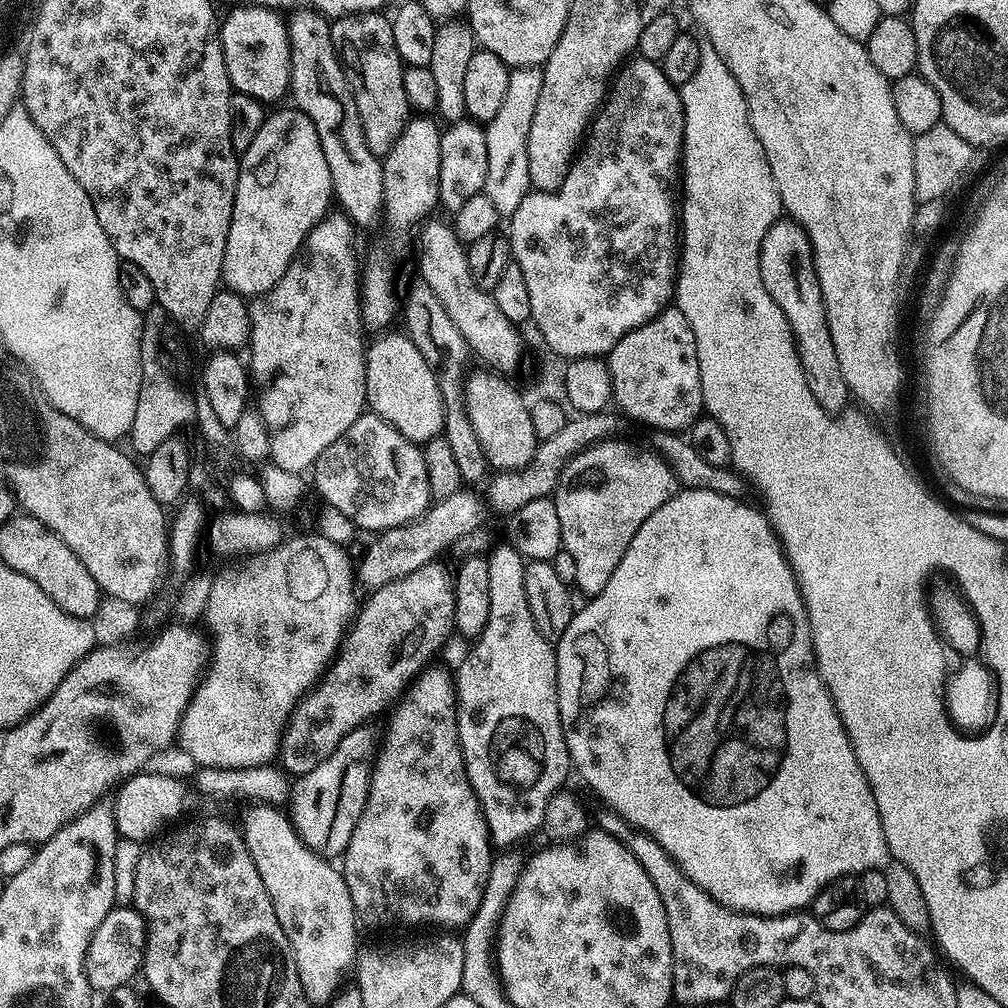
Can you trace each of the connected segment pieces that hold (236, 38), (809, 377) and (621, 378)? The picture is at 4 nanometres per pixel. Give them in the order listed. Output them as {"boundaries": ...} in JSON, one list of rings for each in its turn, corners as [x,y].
{"boundaries":[[[[248,2],[245,8],[234,9],[225,20],[223,17],[219,29],[222,54],[233,89],[258,98],[266,106],[275,105],[280,102],[275,100],[283,96],[285,99],[290,92],[290,42],[285,17],[279,11]]],[[[780,218],[772,223],[762,238],[760,269],[770,298],[774,298],[782,314],[786,314],[792,341],[796,344],[796,357],[800,359],[810,394],[814,394],[822,410],[833,414],[845,411],[849,407],[850,393],[846,378],[842,378],[842,366],[838,366],[838,354],[834,354],[834,342],[826,322],[826,306],[822,302],[822,290],[812,261],[812,244],[795,220]]],[[[669,306],[650,322],[630,330],[606,359],[612,379],[612,398],[625,417],[628,415],[645,424],[648,430],[679,433],[691,429],[701,419],[704,399],[696,339],[680,308]]]]}

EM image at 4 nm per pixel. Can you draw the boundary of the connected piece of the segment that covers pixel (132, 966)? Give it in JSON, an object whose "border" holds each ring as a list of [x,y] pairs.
{"border":[[[113,906],[110,914],[106,914],[106,918],[102,918],[102,926],[98,926],[98,930],[94,930],[94,934],[88,943],[88,949],[84,955],[84,973],[88,979],[88,984],[93,993],[111,994],[118,986],[123,984],[131,985],[132,975],[141,971],[144,962],[144,938],[146,929],[144,927],[144,918],[132,906]]]}

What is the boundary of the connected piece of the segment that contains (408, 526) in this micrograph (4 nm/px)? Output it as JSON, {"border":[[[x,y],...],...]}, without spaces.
{"border":[[[461,490],[450,494],[450,498],[445,500],[437,500],[424,512],[417,520],[406,522],[402,526],[394,526],[388,528],[385,532],[379,533],[375,537],[376,540],[364,552],[364,561],[358,564],[358,580],[361,585],[364,584],[368,590],[380,588],[383,584],[389,584],[392,580],[400,580],[406,574],[410,574],[414,570],[418,570],[422,566],[433,563],[447,548],[451,549],[464,534],[479,527],[482,524],[482,515],[484,508],[480,505],[480,500],[472,492]]]}

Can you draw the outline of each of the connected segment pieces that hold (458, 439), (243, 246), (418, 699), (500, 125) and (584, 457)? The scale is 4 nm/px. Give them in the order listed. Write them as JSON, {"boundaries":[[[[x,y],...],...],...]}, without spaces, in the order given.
{"boundaries":[[[[422,282],[416,285],[405,295],[402,300],[402,320],[406,327],[406,335],[422,350],[422,358],[430,367],[436,369],[440,377],[440,393],[444,399],[444,430],[442,438],[450,442],[450,450],[454,454],[454,463],[458,465],[461,481],[483,481],[489,475],[488,460],[484,457],[484,448],[478,442],[478,436],[474,434],[474,428],[470,426],[470,420],[464,409],[463,380],[466,374],[468,360],[470,361],[470,349],[462,334],[458,334],[458,326],[450,322],[450,314],[442,310],[442,302],[434,298],[434,290]]],[[[287,106],[288,108],[277,107],[277,112],[269,111],[265,115],[262,122],[262,130],[258,130],[258,135],[254,138],[254,142],[250,142],[250,146],[239,157],[240,173],[238,174],[238,186],[234,194],[234,206],[232,207],[232,217],[230,218],[230,234],[226,234],[226,254],[222,258],[222,270],[220,275],[223,283],[226,285],[227,291],[236,292],[245,298],[255,298],[265,296],[278,282],[278,278],[282,278],[282,274],[286,274],[286,270],[297,259],[298,253],[304,247],[304,239],[308,236],[308,231],[312,229],[324,215],[330,210],[333,203],[332,195],[332,179],[330,178],[330,166],[326,166],[326,154],[322,154],[322,142],[318,142],[318,130],[314,130],[314,122],[310,122],[310,118],[306,118],[306,114],[302,114],[299,108],[295,106]]],[[[432,668],[419,673],[411,681],[402,699],[391,709],[392,717],[388,720],[388,729],[384,732],[384,749],[374,756],[374,767],[368,781],[368,797],[362,810],[362,818],[358,818],[358,826],[354,826],[354,834],[350,838],[348,848],[342,857],[344,881],[350,890],[350,898],[356,907],[356,915],[361,925],[369,924],[372,928],[392,928],[395,924],[405,924],[408,928],[416,928],[419,924],[429,924],[440,930],[463,929],[474,918],[484,893],[484,883],[488,881],[488,871],[492,868],[494,845],[488,835],[488,823],[484,817],[484,809],[480,807],[478,798],[468,781],[464,755],[460,749],[458,726],[456,725],[456,686],[451,671],[444,668]]],[[[539,67],[515,68],[509,71],[506,95],[502,108],[494,118],[487,121],[487,172],[484,183],[484,194],[494,203],[495,209],[501,217],[508,218],[518,208],[522,198],[528,195],[531,184],[529,182],[529,160],[526,154],[526,142],[529,138],[530,121],[534,116],[534,109],[541,90],[543,71]]],[[[613,438],[603,440],[600,444],[595,444],[593,448],[587,448],[585,452],[580,452],[568,465],[565,466],[564,472],[560,475],[560,483],[557,484],[554,493],[554,501],[558,510],[559,521],[561,522],[561,542],[563,551],[570,554],[570,558],[574,558],[574,574],[576,575],[575,587],[580,588],[580,592],[584,598],[591,598],[602,594],[606,582],[610,582],[614,570],[618,570],[618,562],[622,562],[622,554],[626,554],[626,550],[630,546],[630,542],[634,542],[634,534],[638,534],[638,530],[642,530],[642,522],[646,522],[646,518],[650,518],[650,514],[654,514],[654,510],[658,510],[658,506],[662,506],[666,502],[670,502],[670,498],[675,496],[678,491],[676,483],[676,475],[670,470],[670,466],[666,466],[666,462],[659,456],[653,454],[647,447],[639,448],[636,444],[631,444],[628,440],[620,440],[621,438]]]]}

